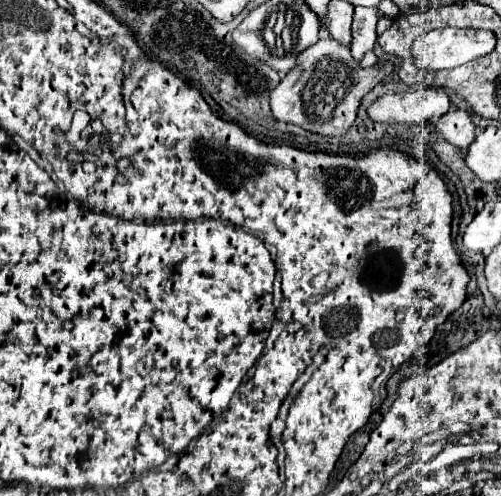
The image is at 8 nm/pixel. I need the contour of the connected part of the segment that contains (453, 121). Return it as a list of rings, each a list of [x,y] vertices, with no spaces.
[[[452,107],[446,115],[438,119],[434,127],[450,145],[458,147],[462,153],[466,153],[468,145],[474,141],[474,123],[470,115],[462,109]]]

